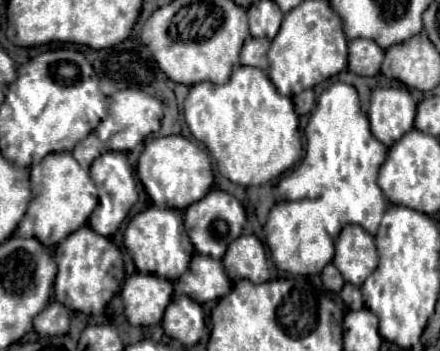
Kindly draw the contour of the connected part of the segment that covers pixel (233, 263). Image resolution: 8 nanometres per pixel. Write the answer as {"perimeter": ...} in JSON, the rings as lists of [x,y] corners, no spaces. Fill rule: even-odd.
{"perimeter":[[[242,235],[238,241],[232,241],[222,261],[232,281],[250,279],[254,283],[262,283],[270,279],[266,251],[256,235]]]}

